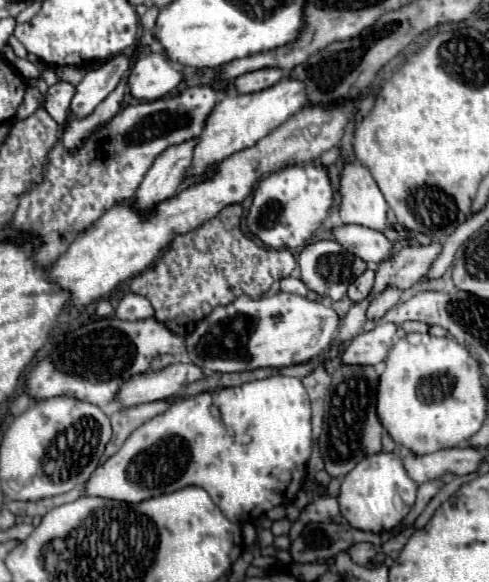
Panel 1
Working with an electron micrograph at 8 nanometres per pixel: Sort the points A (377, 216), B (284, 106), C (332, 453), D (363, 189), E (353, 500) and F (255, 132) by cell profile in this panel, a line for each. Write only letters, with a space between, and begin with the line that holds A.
A D
B F
C
E

